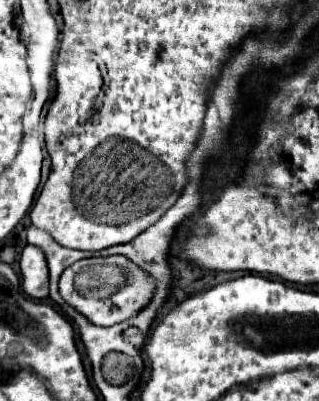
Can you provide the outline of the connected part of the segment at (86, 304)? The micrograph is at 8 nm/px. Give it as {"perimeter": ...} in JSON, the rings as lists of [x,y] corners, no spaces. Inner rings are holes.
{"perimeter":[[[86,258],[68,266],[58,282],[58,292],[74,310],[78,310],[90,324],[112,326],[128,320],[136,310],[144,308],[154,292],[154,282],[146,274],[128,262],[128,258]]]}

